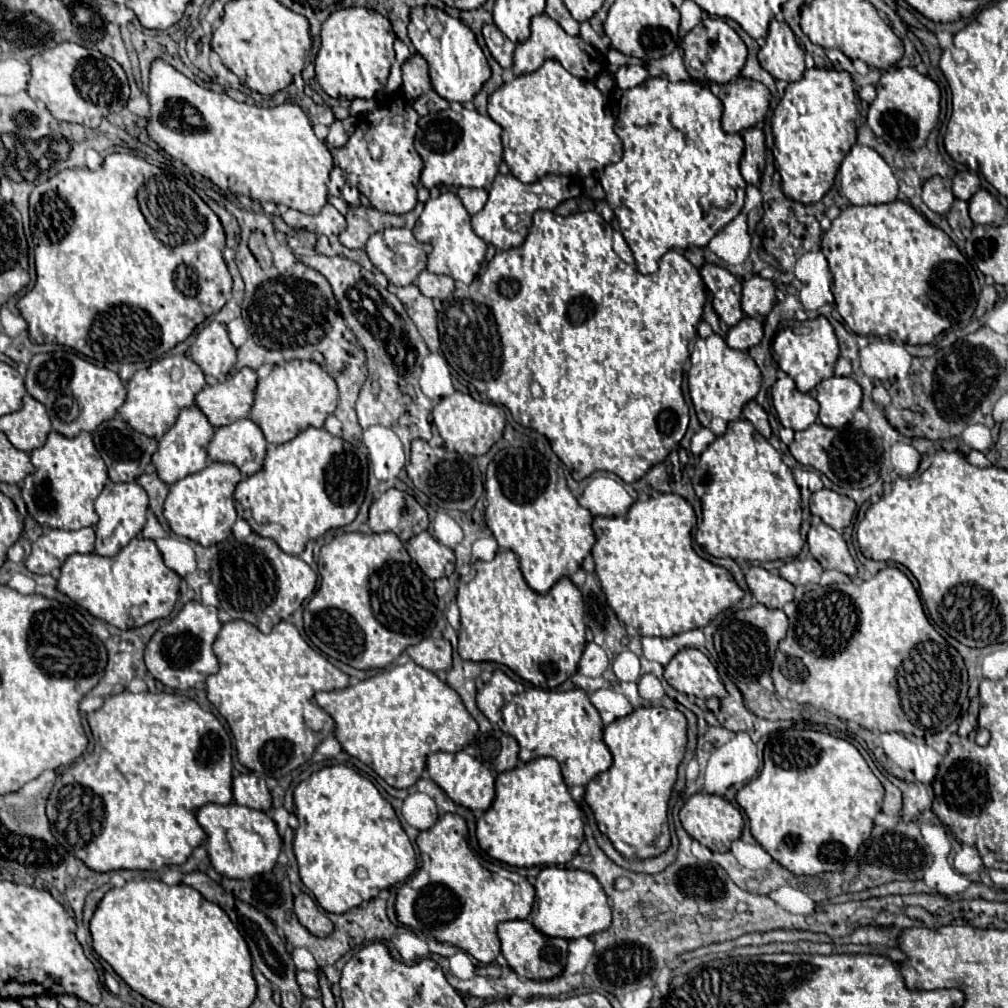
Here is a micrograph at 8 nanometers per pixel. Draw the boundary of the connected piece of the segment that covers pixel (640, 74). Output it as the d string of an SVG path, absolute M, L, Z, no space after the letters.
M620 66L618 72L616 72L616 84L622 88L622 90L628 90L628 88L634 88L638 84L642 84L646 78L648 78L648 72L644 66Z

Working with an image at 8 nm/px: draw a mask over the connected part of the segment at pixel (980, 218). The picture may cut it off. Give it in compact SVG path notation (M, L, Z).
M978 190L968 204L974 224L1000 226L1006 215L1005 209L988 190Z

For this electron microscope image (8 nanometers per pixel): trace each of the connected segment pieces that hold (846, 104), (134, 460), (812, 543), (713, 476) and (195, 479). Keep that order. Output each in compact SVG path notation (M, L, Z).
M808 68L802 80L788 84L786 96L780 100L771 119L775 142L772 152L777 162L778 172L782 176L782 190L786 198L802 202L802 204L820 202L824 198L824 194L834 184L842 158L856 144L856 120L858 120L856 92L848 72Z
M118 414L112 420L102 422L94 436L94 446L100 452L102 460L108 466L108 476L112 482L134 482L138 478L138 474L144 472L144 468L150 464L150 456L156 450L156 440L136 432L134 428L130 428L130 424L126 424Z
M822 522L810 528L808 546L810 546L810 554L822 564L824 570L834 568L848 576L856 574L856 566L848 552L844 536L838 530L830 528L828 524Z
M744 418L728 424L724 436L718 436L702 452L692 478L696 496L702 502L702 521L696 542L716 558L768 562L796 558L802 550L801 495L792 470L762 434Z
M212 462L202 472L190 474L172 484L164 506L164 516L172 532L176 532L178 536L186 536L202 546L212 546L226 540L238 518L234 508L234 490L240 480L242 474L234 464Z

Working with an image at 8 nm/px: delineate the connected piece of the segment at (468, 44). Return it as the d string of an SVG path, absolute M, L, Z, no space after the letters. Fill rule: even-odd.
M418 6L414 10L412 20L408 24L408 36L418 50L420 56L426 58L430 66L432 88L448 102L470 102L482 88L482 84L490 78L490 66L482 48L476 42L472 30L458 18L448 16L438 8Z

